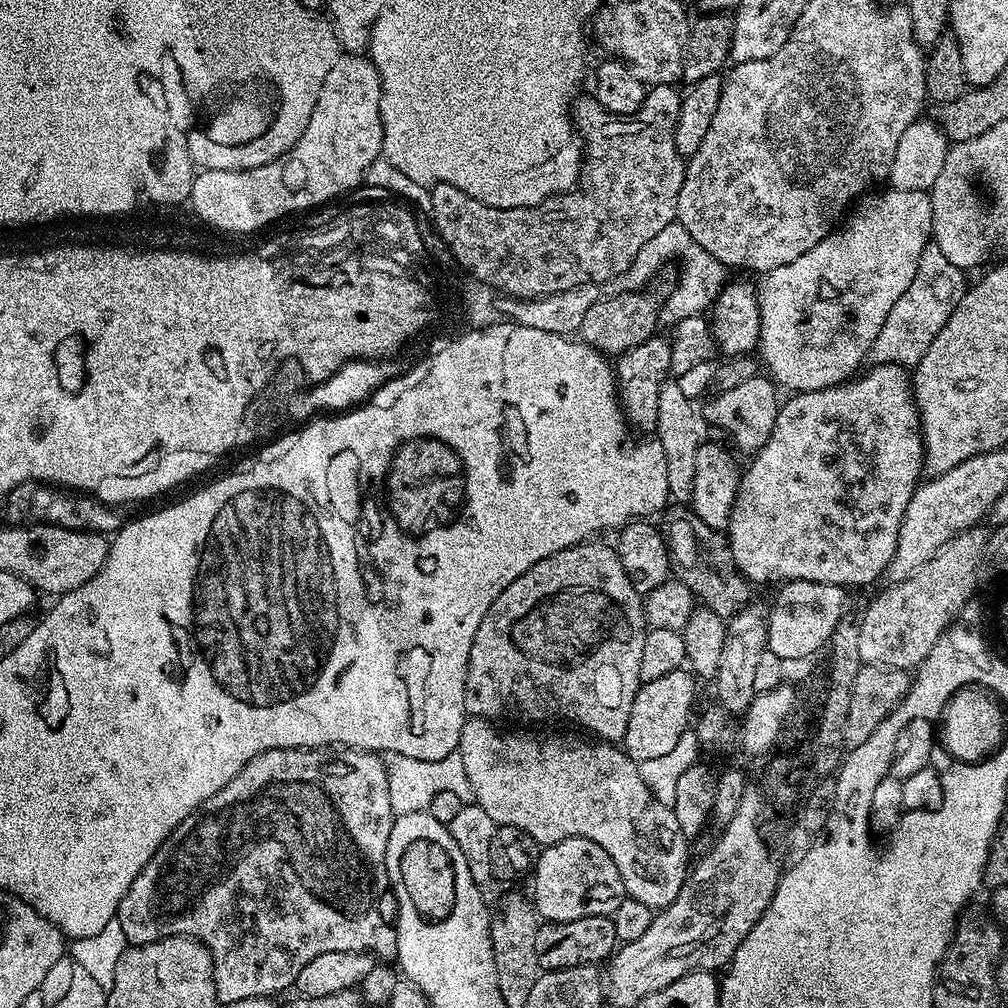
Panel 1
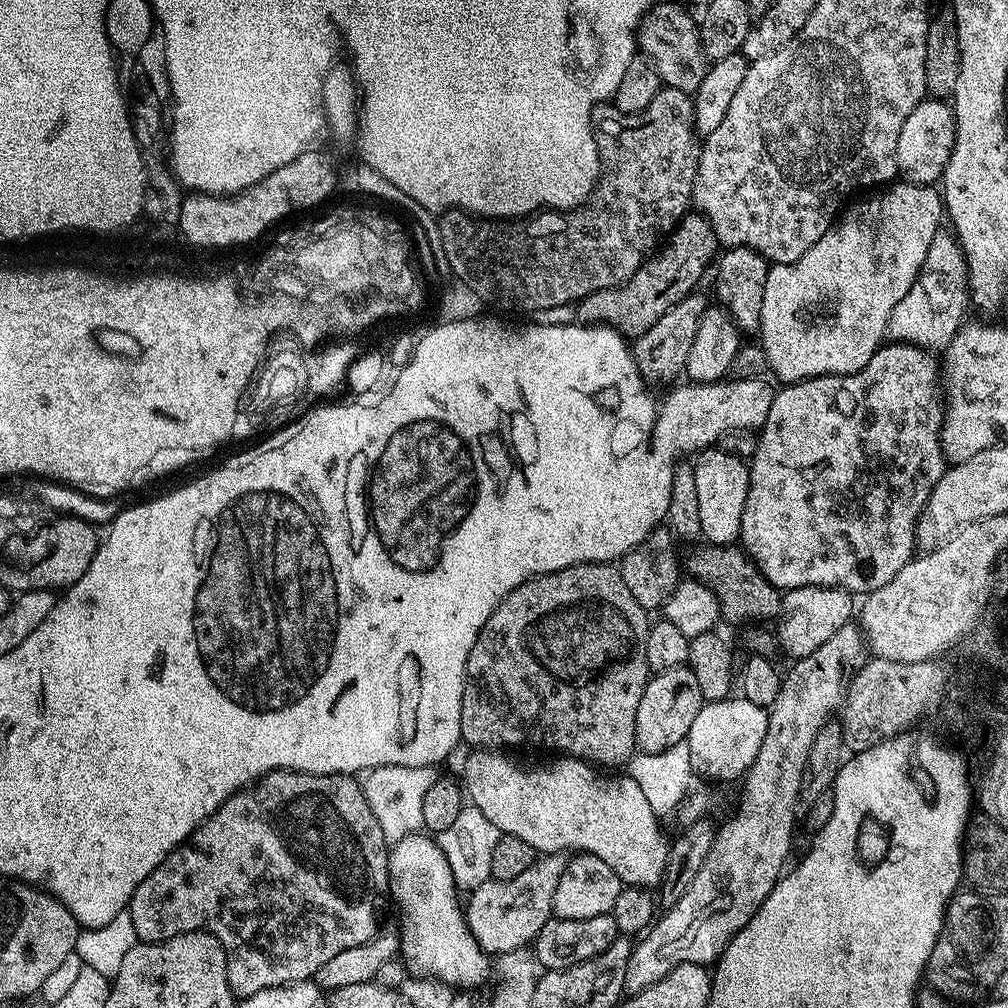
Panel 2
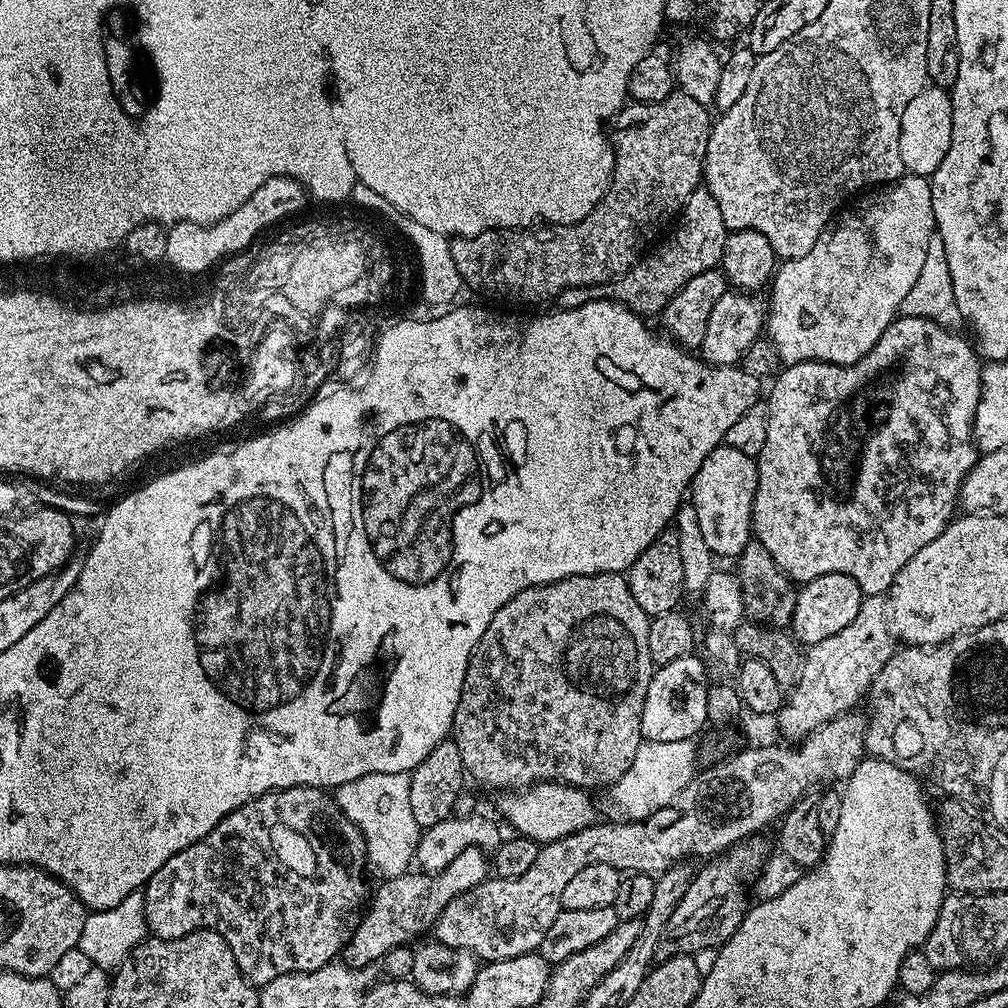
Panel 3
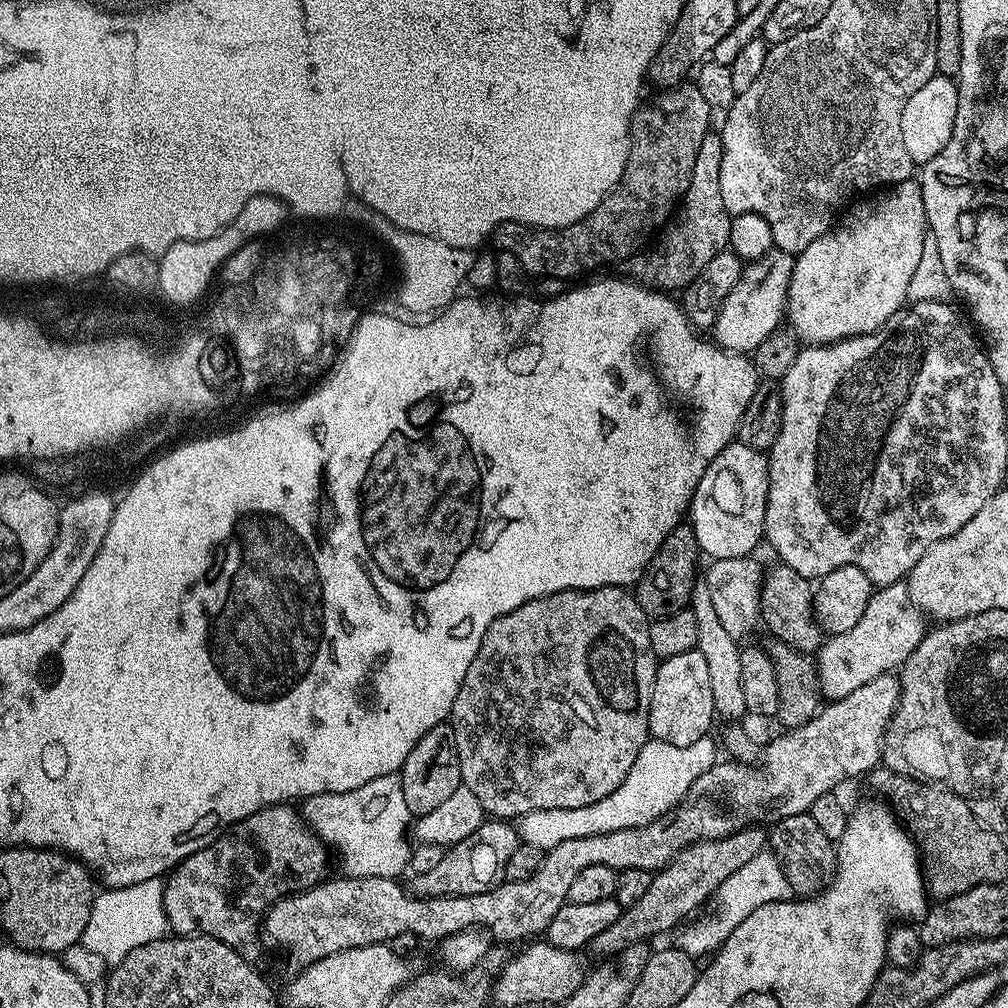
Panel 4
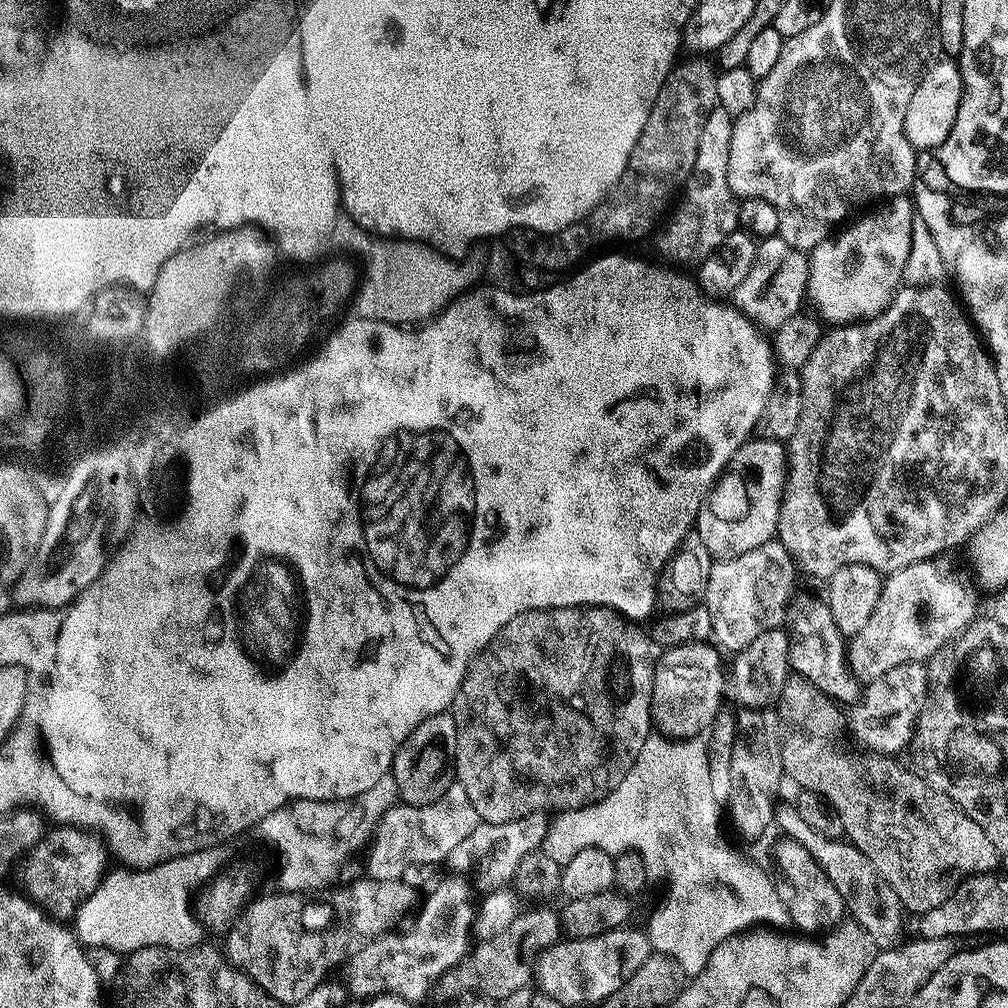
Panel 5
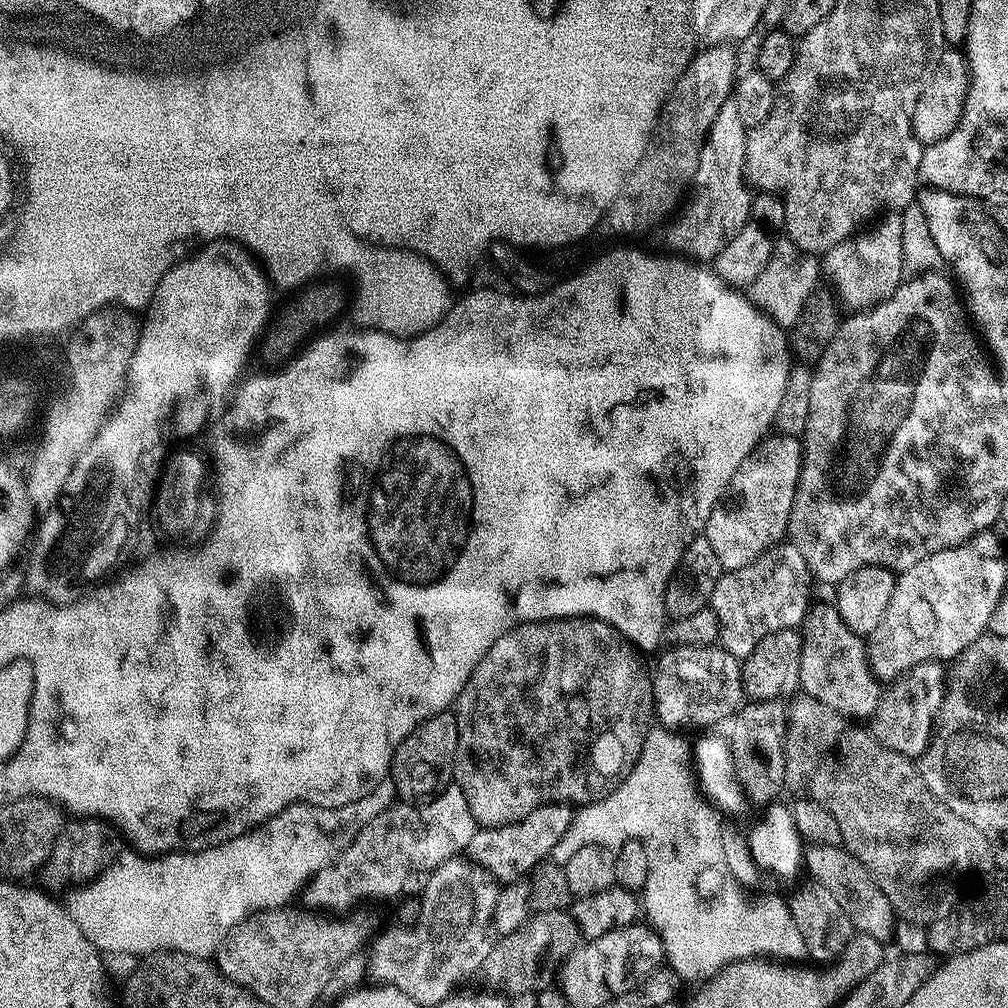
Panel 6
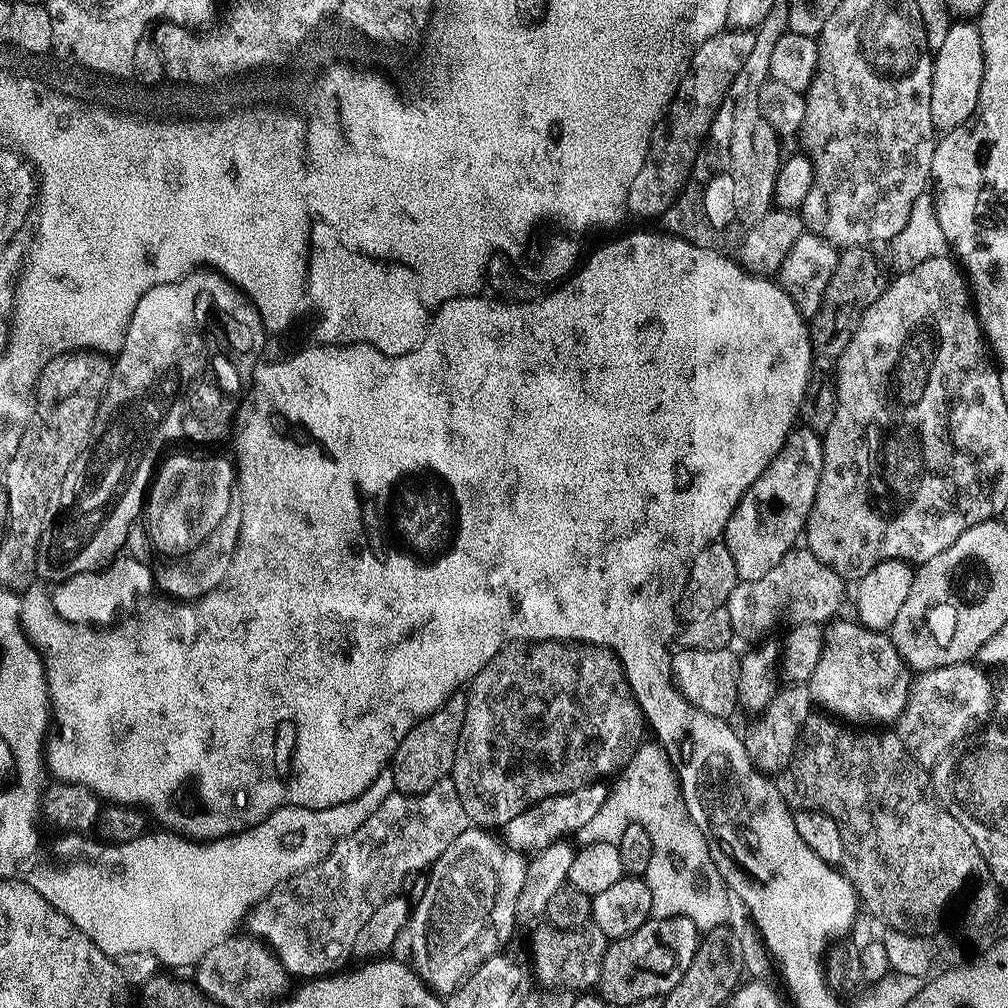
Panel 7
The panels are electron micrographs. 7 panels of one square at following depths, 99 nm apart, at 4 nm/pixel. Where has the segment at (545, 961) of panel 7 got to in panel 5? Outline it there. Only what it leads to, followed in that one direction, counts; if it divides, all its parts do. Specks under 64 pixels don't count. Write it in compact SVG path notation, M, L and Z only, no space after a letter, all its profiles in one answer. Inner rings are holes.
M538 908L534 912L517 915L510 926L501 928L495 936L484 938L471 949L463 960L457 962L446 974L437 980L435 995L455 1002L461 998L476 997L499 1002L514 990L529 987L534 976L536 957L561 939L562 929L559 915L548 908Z

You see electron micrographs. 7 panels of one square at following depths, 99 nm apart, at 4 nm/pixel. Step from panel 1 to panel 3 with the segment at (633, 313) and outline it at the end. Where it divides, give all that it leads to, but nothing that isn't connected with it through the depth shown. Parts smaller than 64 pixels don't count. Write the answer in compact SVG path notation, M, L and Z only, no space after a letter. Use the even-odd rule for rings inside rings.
M706 186L694 189L680 210L677 222L676 229L664 241L661 239L618 279L609 280L607 284L587 284L585 288L562 290L556 295L556 308L574 310L591 300L611 300L623 304L631 312L639 312L645 318L651 318L655 312L656 315L663 313L670 298L674 298L674 294L678 294L678 290L682 290L682 286L686 286L690 278L717 267L723 261L726 238L730 231L722 218L722 210L718 210L714 194L710 194Z

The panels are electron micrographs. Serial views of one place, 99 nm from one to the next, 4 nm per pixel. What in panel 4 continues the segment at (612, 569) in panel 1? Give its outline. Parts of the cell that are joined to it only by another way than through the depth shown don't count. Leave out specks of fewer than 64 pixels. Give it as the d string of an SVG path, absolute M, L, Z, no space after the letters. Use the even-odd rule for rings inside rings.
M585 588L528 600L510 610L510 614L498 617L488 627L482 638L482 646L478 646L478 654L474 654L474 662L470 662L470 670L466 670L466 678L462 678L458 698L454 698L450 723L454 730L458 762L464 760L460 776L468 776L466 786L472 784L472 788L476 788L475 797L480 796L478 802L484 800L483 804L488 804L488 810L492 808L489 817L494 818L497 812L517 812L519 817L525 816L524 808L531 808L532 811L570 810L590 806L606 798L606 794L614 794L614 790L622 786L626 774L630 774L630 766L634 766L634 758L638 758L642 746L650 739L648 711L658 658L650 646L648 626L649 621L631 591L622 588Z

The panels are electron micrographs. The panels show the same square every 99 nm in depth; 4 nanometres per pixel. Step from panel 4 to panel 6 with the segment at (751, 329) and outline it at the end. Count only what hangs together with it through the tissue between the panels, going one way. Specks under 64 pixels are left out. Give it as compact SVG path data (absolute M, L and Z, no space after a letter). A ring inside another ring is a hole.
M777 239L772 245L772 257L770 262L766 262L766 270L762 270L762 274L758 274L758 278L750 286L750 298L757 307L764 309L781 328L788 330L800 320L800 315L810 298L810 294L816 291L821 283L820 276L822 277L822 264L813 253L803 252L793 240Z

